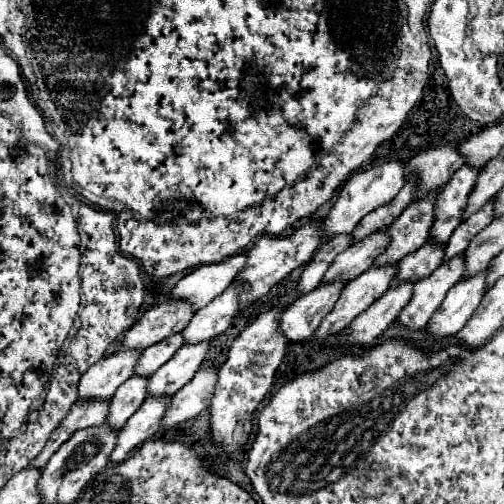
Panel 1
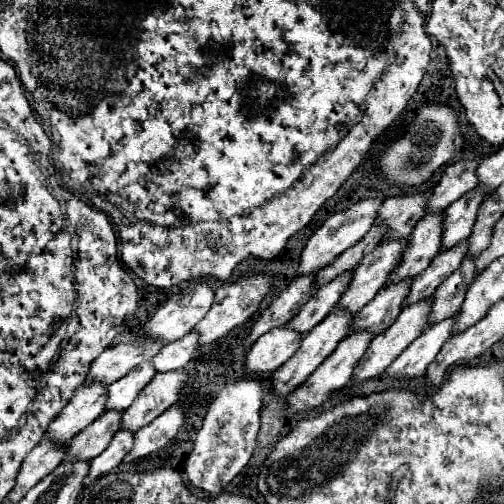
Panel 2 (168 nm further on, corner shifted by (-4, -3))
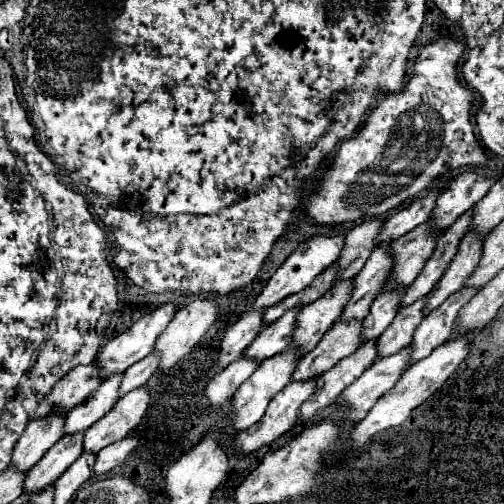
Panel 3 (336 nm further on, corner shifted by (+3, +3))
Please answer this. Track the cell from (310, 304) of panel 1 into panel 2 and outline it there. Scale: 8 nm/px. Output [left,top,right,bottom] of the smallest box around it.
[243,328,305,376]

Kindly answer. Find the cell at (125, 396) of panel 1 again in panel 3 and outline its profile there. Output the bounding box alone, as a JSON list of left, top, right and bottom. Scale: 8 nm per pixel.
[24,430,86,492]

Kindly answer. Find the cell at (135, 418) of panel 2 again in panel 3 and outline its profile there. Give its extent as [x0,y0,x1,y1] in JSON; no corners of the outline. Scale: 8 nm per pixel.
[84,386,150,452]

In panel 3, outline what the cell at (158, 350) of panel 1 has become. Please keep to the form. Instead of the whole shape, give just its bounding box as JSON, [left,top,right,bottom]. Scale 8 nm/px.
[64,374,124,434]

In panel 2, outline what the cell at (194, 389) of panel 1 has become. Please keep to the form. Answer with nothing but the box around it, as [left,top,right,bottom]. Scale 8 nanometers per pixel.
[123,406,185,462]

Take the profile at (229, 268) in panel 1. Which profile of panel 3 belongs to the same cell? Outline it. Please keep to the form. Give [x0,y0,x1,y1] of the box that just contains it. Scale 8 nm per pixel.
[96,302,178,378]

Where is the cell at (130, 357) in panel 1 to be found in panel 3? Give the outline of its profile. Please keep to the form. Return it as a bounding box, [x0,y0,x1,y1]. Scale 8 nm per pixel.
[12,412,66,470]

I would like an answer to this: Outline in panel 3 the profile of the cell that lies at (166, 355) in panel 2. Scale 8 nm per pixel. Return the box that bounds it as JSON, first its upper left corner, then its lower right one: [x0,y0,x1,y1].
[120,354,160,396]

